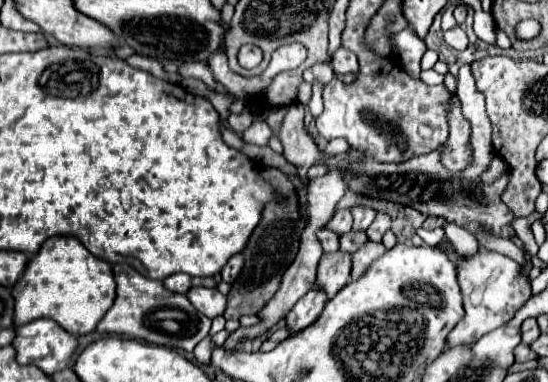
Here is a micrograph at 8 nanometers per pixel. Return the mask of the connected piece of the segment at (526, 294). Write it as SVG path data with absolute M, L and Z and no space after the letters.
M454 247L454 257L456 257L456 271L458 271L458 285L460 293L464 297L464 317L456 323L456 327L448 335L448 347L454 345L470 345L474 343L480 335L508 323L514 313L530 299L532 289L530 289L530 279L526 273L522 273L522 265L518 265L514 259L488 251L488 249L478 249L474 255L460 255Z

